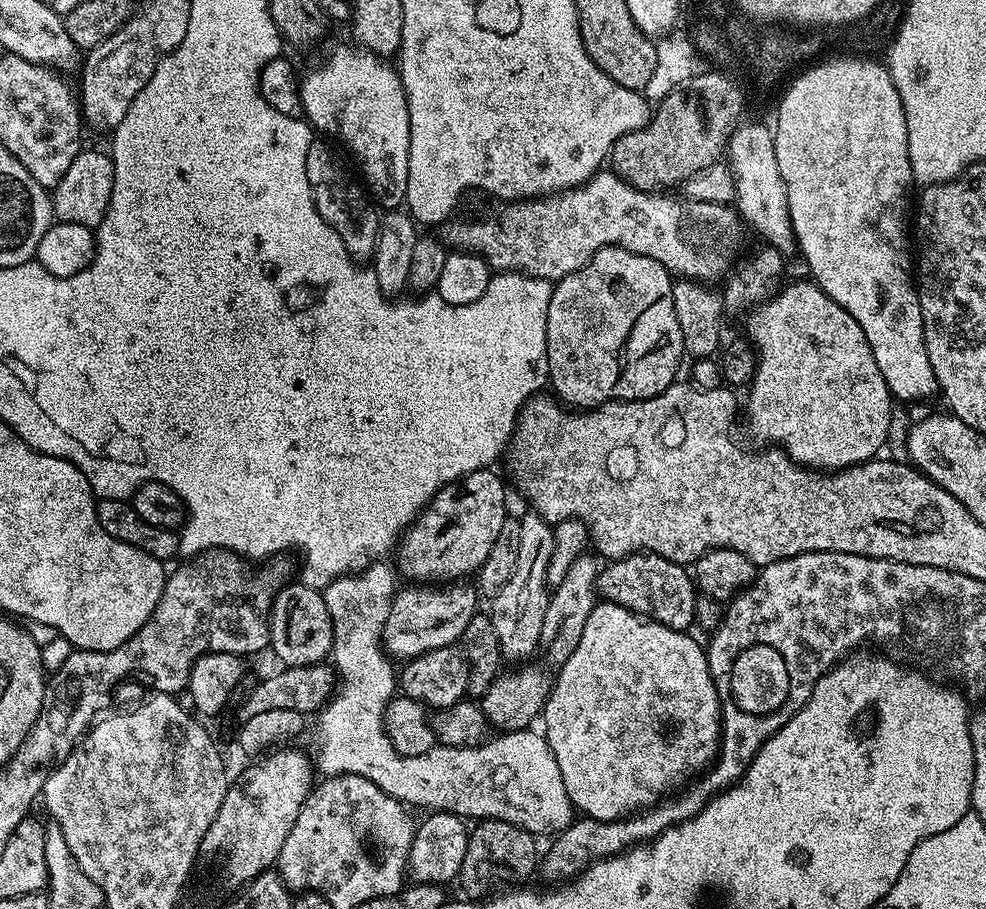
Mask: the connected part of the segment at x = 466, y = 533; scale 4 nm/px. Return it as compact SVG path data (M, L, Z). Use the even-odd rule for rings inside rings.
M492 470L475 472L469 476L464 476L461 480L455 480L452 484L448 484L428 503L428 507L417 516L416 521L408 525L398 541L398 556L400 552L400 568L398 564L398 572L401 577L409 576L412 579L409 581L412 582L456 582L461 578L468 578L471 572L472 575L479 573L482 562L486 562L486 554L490 554L490 546L494 546L494 538L498 538L498 530L502 530L502 522L506 518L506 512L504 512L504 484L494 473L495 471Z

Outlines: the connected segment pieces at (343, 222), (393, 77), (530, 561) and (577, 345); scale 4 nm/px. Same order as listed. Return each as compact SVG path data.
M320 138L313 139L310 150L306 150L306 178L310 182L318 214L322 214L324 221L342 238L353 258L368 262L376 254L382 216L377 205L370 199L365 185L358 179L357 173L348 169L349 161L340 157L341 149L335 143L332 144L327 144Z
M347 42L348 44L340 44L317 68L312 68L308 73L303 73L300 81L300 97L302 98L302 106L304 107L304 116L313 129L320 130L324 127L328 132L336 132L335 139L339 141L345 149L346 147L352 151L351 159L357 160L360 163L358 167L359 175L362 177L363 183L366 185L367 191L370 193L371 199L375 201L381 209L396 210L404 204L406 198L406 186L408 185L408 167L410 166L410 110L408 109L408 95L404 92L404 83L400 81L400 73L395 67L392 68L387 59L382 56L375 56L369 52L367 48L361 48L355 43Z
M534 511L525 512L525 516L519 517L522 542L518 545L518 566L514 566L510 582L506 582L500 593L490 600L494 630L500 635L500 649L504 660L508 662L524 662L538 652L542 618L546 618L546 606L550 595L547 567L550 566L550 558L554 552L553 525Z
M603 248L592 255L592 259L576 272L563 276L555 281L550 298L550 310L546 314L546 350L548 351L548 380L551 391L569 409L587 410L597 408L599 404L608 404L611 400L649 400L662 394L677 379L676 371L680 368L680 359L685 359L686 353L682 342L682 326L678 326L678 314L674 314L674 298L672 286L674 280L667 268L654 258L634 254L625 248Z

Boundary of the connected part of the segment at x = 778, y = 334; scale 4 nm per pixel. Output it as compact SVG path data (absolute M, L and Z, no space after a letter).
M811 279L796 280L793 284L785 283L775 296L755 305L747 313L748 336L751 347L756 354L756 372L750 378L748 392L748 432L757 440L760 446L775 446L790 457L795 464L803 464L805 468L813 470L839 470L848 468L852 464L863 464L871 460L876 452L888 440L888 431L892 428L892 391L886 386L886 378L882 378L882 370L878 370L878 362L874 362L874 354L870 350L870 342L866 342L866 334L858 322L845 308L838 306L830 294L826 294Z

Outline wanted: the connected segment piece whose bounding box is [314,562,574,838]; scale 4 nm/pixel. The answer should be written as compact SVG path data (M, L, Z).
M373 562L362 572L345 574L339 576L336 580L331 580L322 590L326 602L326 610L329 611L329 618L331 618L333 622L333 646L330 655L330 664L338 673L340 681L338 687L332 693L332 699L319 710L318 715L315 717L315 719L317 719L316 756L314 755L315 771L324 778L343 775L361 776L370 782L374 782L374 786L381 788L387 796L392 796L396 800L403 802L405 805L411 806L413 809L428 808L424 810L431 810L432 812L453 812L454 815L461 818L473 816L473 821L476 822L482 820L501 820L502 822L510 822L514 826L525 828L537 838L543 838L543 836L548 835L548 837L551 837L553 834L565 832L566 829L572 825L574 809L566 792L566 782L562 780L562 770L558 768L558 762L550 750L548 739L539 731L532 732L533 730L525 730L522 732L506 732L497 735L497 740L495 740L495 738L489 739L487 742L481 744L479 748L446 748L437 746L430 749L426 754L418 754L417 756L403 756L402 754L398 754L398 750L394 750L394 746L390 742L390 738L384 729L384 715L388 709L388 704L392 701L392 697L397 695L398 692L398 668L390 659L388 653L385 652L383 642L386 614L390 614L392 600L396 597L398 591L398 583L396 584L396 580L398 581L398 576L394 571L393 565L391 568L391 566L388 565L388 562Z

